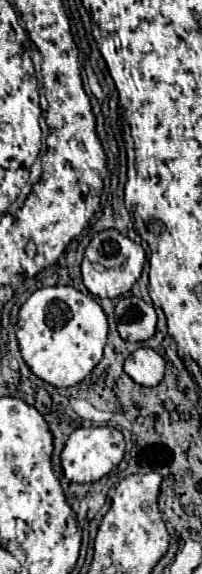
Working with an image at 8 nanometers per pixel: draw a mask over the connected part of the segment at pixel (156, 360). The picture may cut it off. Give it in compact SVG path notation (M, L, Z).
M143 346L125 360L125 372L141 386L157 386L163 380L165 360L151 348Z

